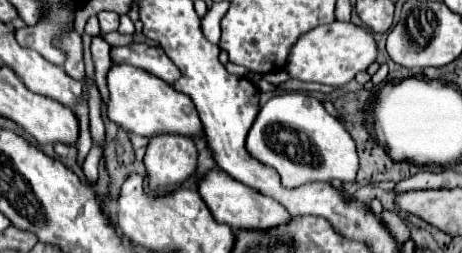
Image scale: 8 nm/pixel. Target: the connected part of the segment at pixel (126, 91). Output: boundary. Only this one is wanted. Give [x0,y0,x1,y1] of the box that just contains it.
[107,65,205,139]

